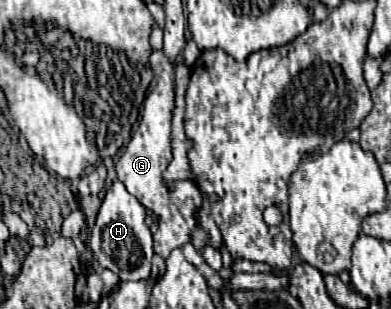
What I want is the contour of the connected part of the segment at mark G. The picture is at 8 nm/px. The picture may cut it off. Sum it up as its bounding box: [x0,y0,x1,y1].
[116,51,200,259]

